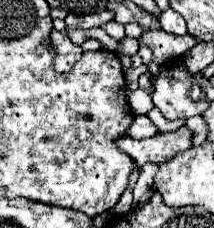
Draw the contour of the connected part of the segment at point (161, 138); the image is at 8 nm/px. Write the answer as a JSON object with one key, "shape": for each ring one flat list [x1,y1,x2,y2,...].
{"shape":[[180,127,174,133,158,133,150,139,122,137,116,141,116,145,124,153,128,153,138,167,142,167,144,163,164,163,174,153,192,147,192,131,188,127]]}

